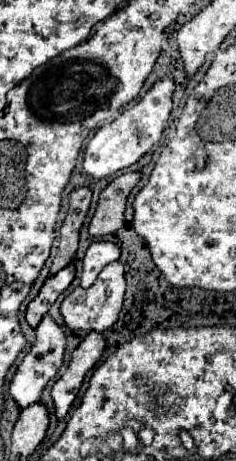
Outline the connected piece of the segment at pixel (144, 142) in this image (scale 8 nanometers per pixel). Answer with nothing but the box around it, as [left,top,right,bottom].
[84,78,174,180]

